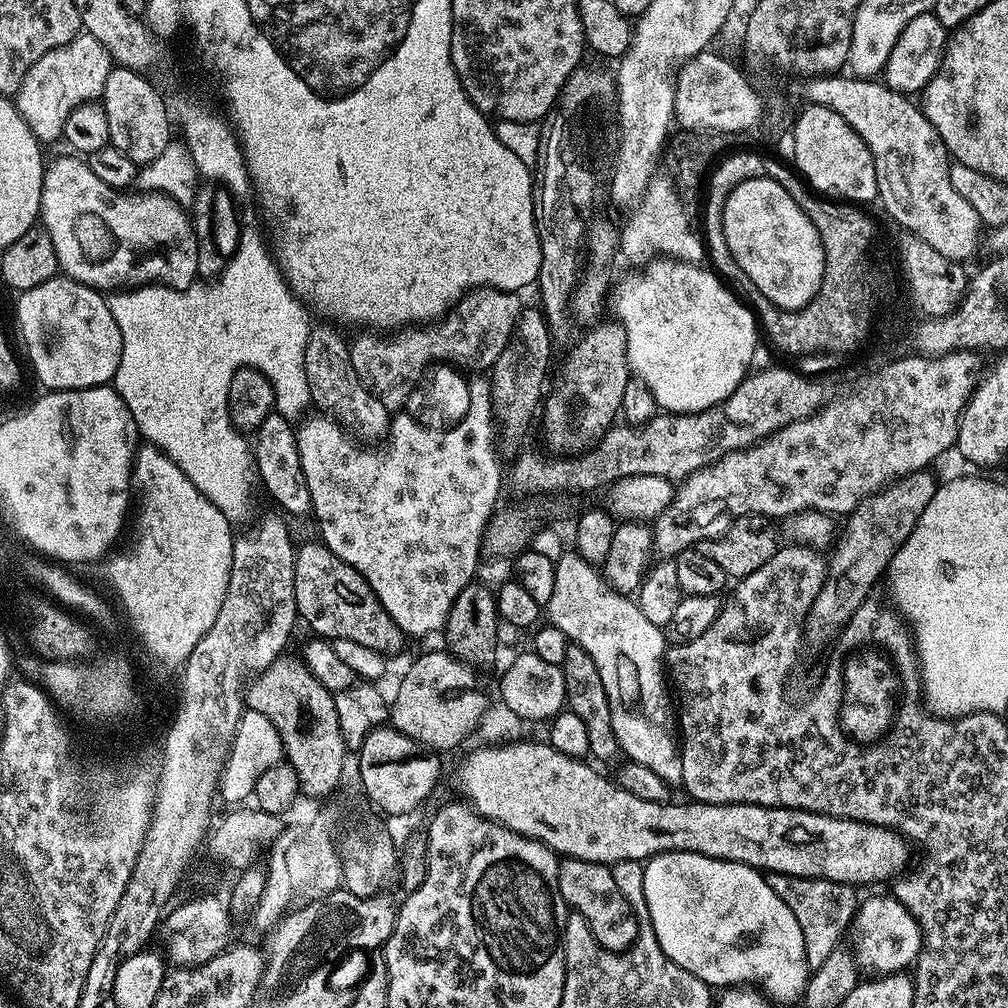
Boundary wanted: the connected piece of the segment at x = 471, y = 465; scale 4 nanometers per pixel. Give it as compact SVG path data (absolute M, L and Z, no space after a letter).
M484 374L473 375L469 379L468 389L472 401L470 410L466 418L462 418L462 422L458 422L452 428L444 429L443 432L435 432L429 428L423 428L417 420L413 420L407 414L396 414L391 417L390 431L383 446L361 446L340 427L333 417L327 414L309 415L296 428L296 445L298 454L302 458L302 474L306 474L306 486L310 490L312 499L311 515L316 516L317 522L320 523L321 537L319 536L319 539L324 547L329 548L338 558L342 558L342 562L346 562L351 568L358 570L358 574L362 574L362 578L376 595L376 601L380 603L384 613L400 627L401 632L408 638L428 636L431 632L439 633L443 629L450 614L450 608L454 606L454 598L462 594L462 586L477 579L476 567L480 564L480 556L482 557L485 528L488 527L490 519L498 508L496 499L500 496L500 456L496 453L498 423L492 408L492 381Z

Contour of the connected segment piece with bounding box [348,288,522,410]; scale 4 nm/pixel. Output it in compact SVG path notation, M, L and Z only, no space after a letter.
M474 288L466 293L455 306L448 309L447 314L439 321L423 326L405 326L393 331L387 340L387 335L376 330L360 330L356 337L351 337L348 349L350 358L354 362L354 370L364 377L368 389L389 410L400 410L408 403L408 393L413 387L424 379L426 373L433 367L442 363L451 364L461 370L476 374L481 370L491 369L498 360L498 356L505 350L510 342L512 331L520 318L522 304L521 297L514 292L503 292L500 288Z

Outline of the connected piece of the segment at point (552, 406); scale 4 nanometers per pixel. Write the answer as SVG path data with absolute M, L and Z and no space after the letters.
M604 318L585 332L588 333L580 341L575 341L577 344L574 348L567 349L568 357L556 374L560 381L557 382L552 397L547 397L542 408L543 447L552 454L572 454L595 445L613 427L615 420L612 419L621 415L622 398L626 391L626 382L630 379L626 354L628 339L624 325L615 318Z

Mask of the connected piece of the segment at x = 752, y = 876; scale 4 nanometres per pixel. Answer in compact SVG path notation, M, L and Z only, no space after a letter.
M660 852L644 864L642 891L646 894L646 910L650 914L650 926L654 930L654 938L658 940L662 954L671 964L676 964L682 970L697 976L702 983L718 990L727 989L729 986L755 986L768 997L773 1005L792 1004L795 1000L797 1003L803 997L804 987L808 985L810 969L805 960L802 928L798 926L798 918L790 914L790 906L786 906L786 902L778 898L776 892L768 885L765 873L759 868L751 868L742 862L710 858L706 854L697 852Z

